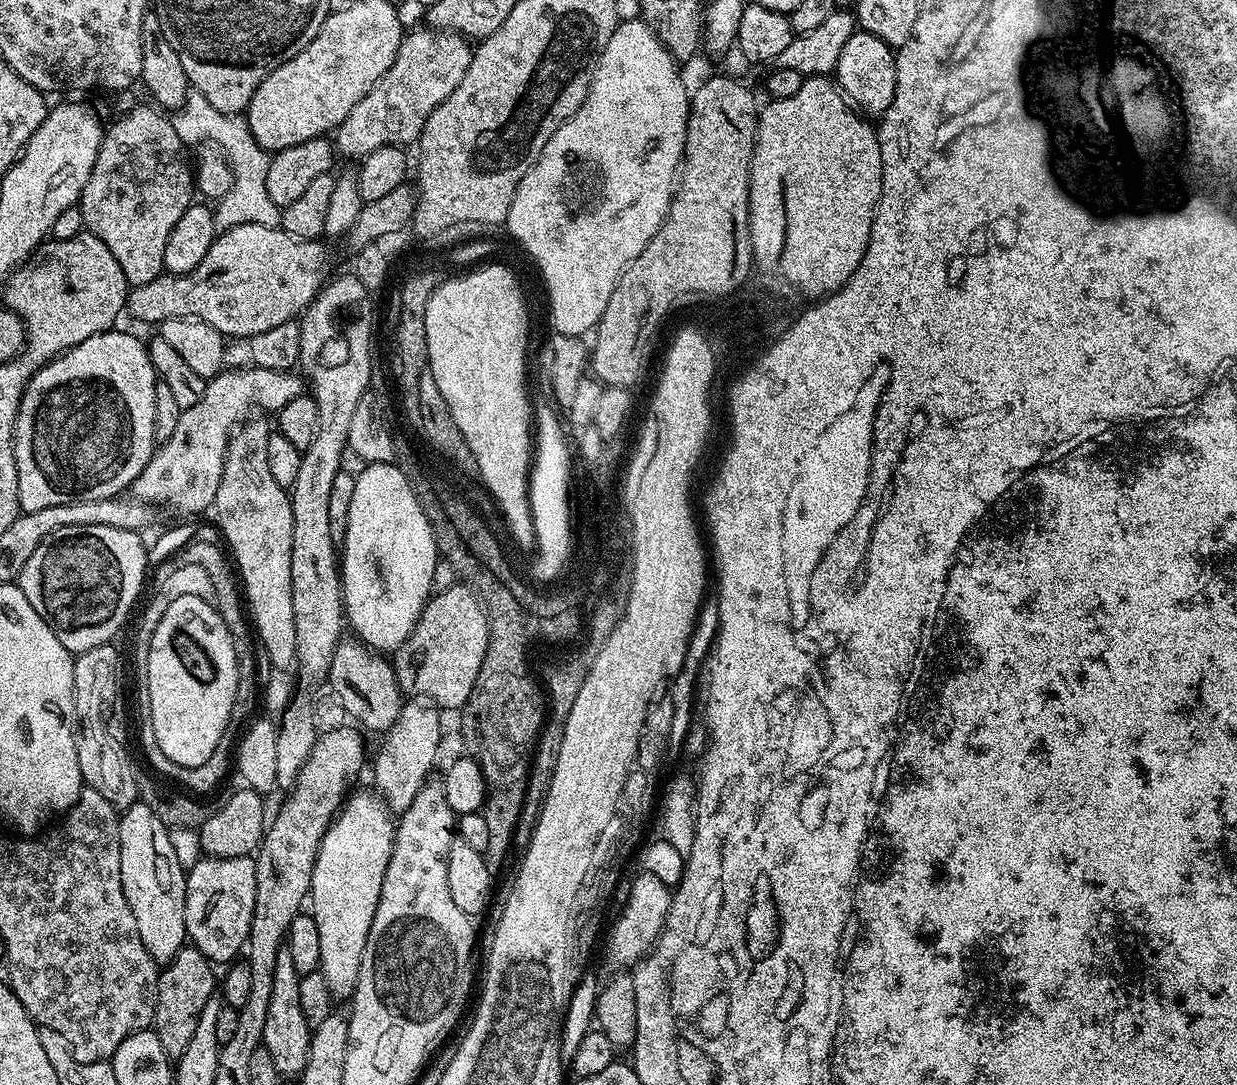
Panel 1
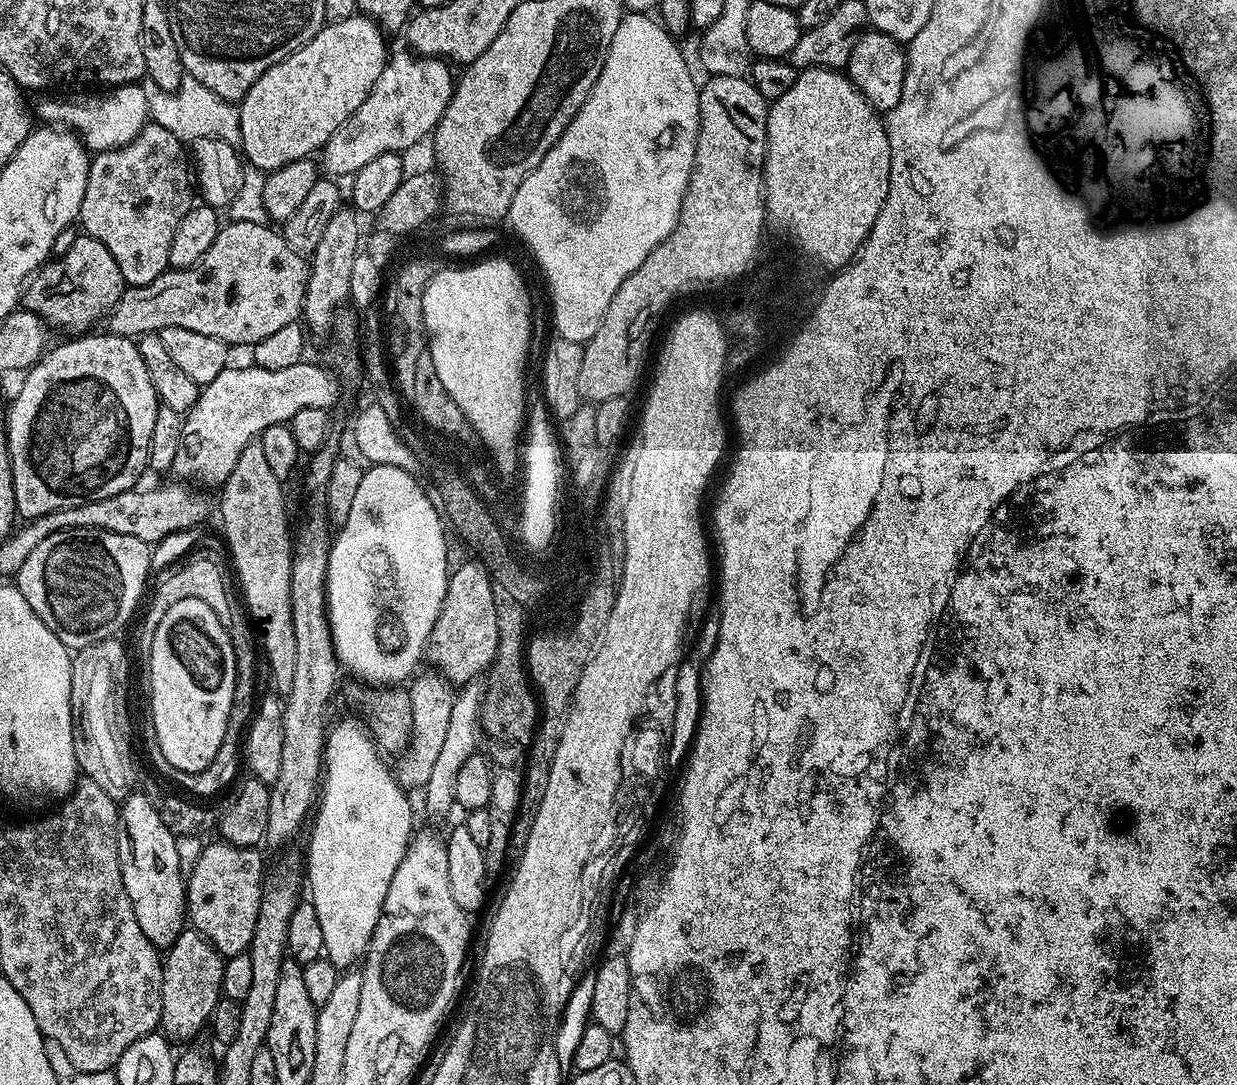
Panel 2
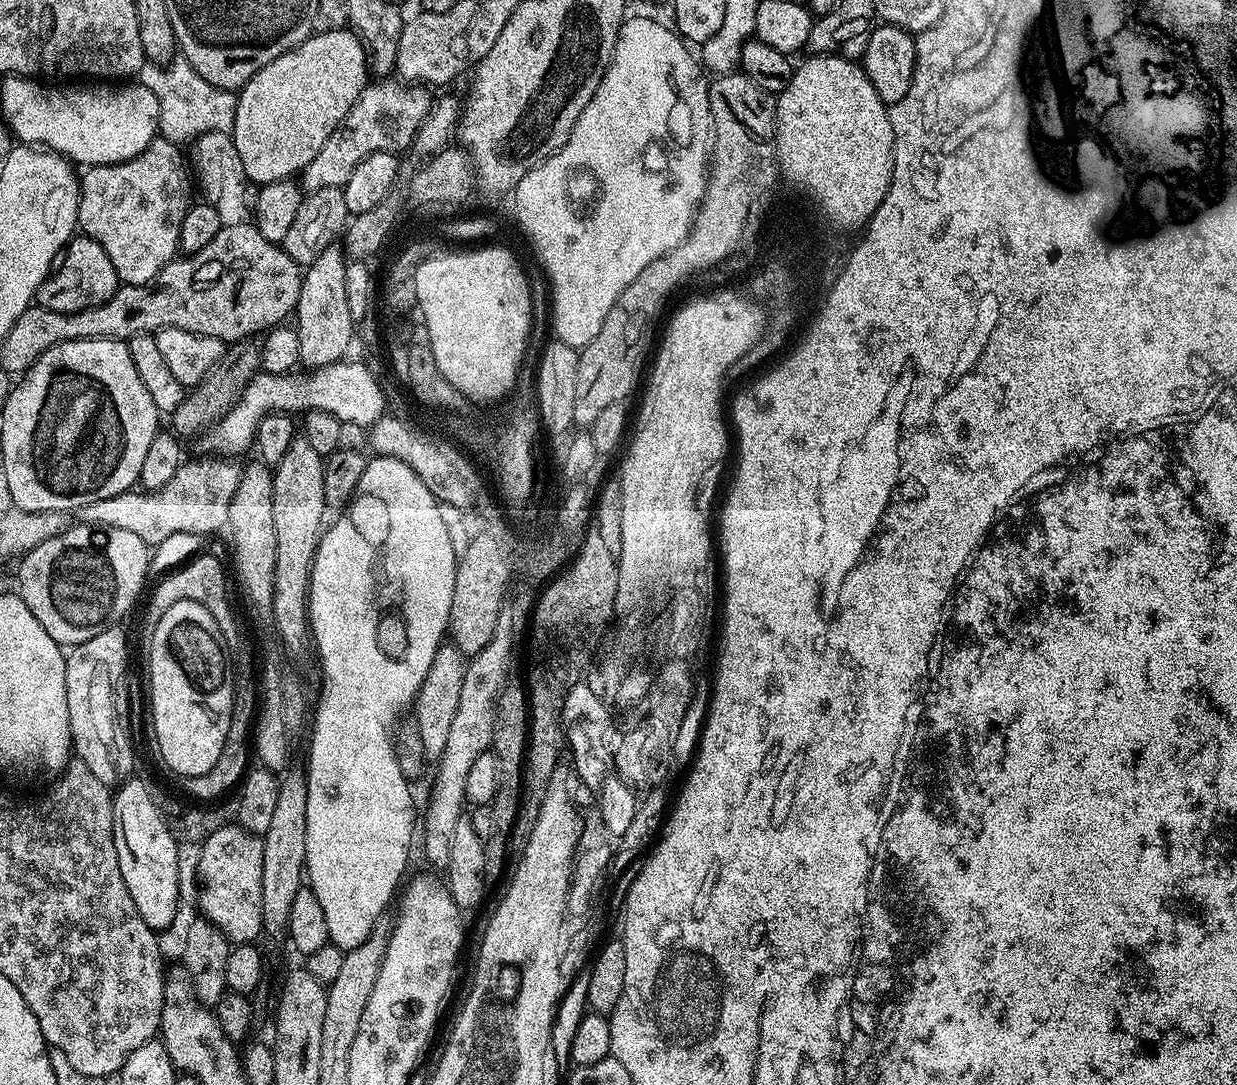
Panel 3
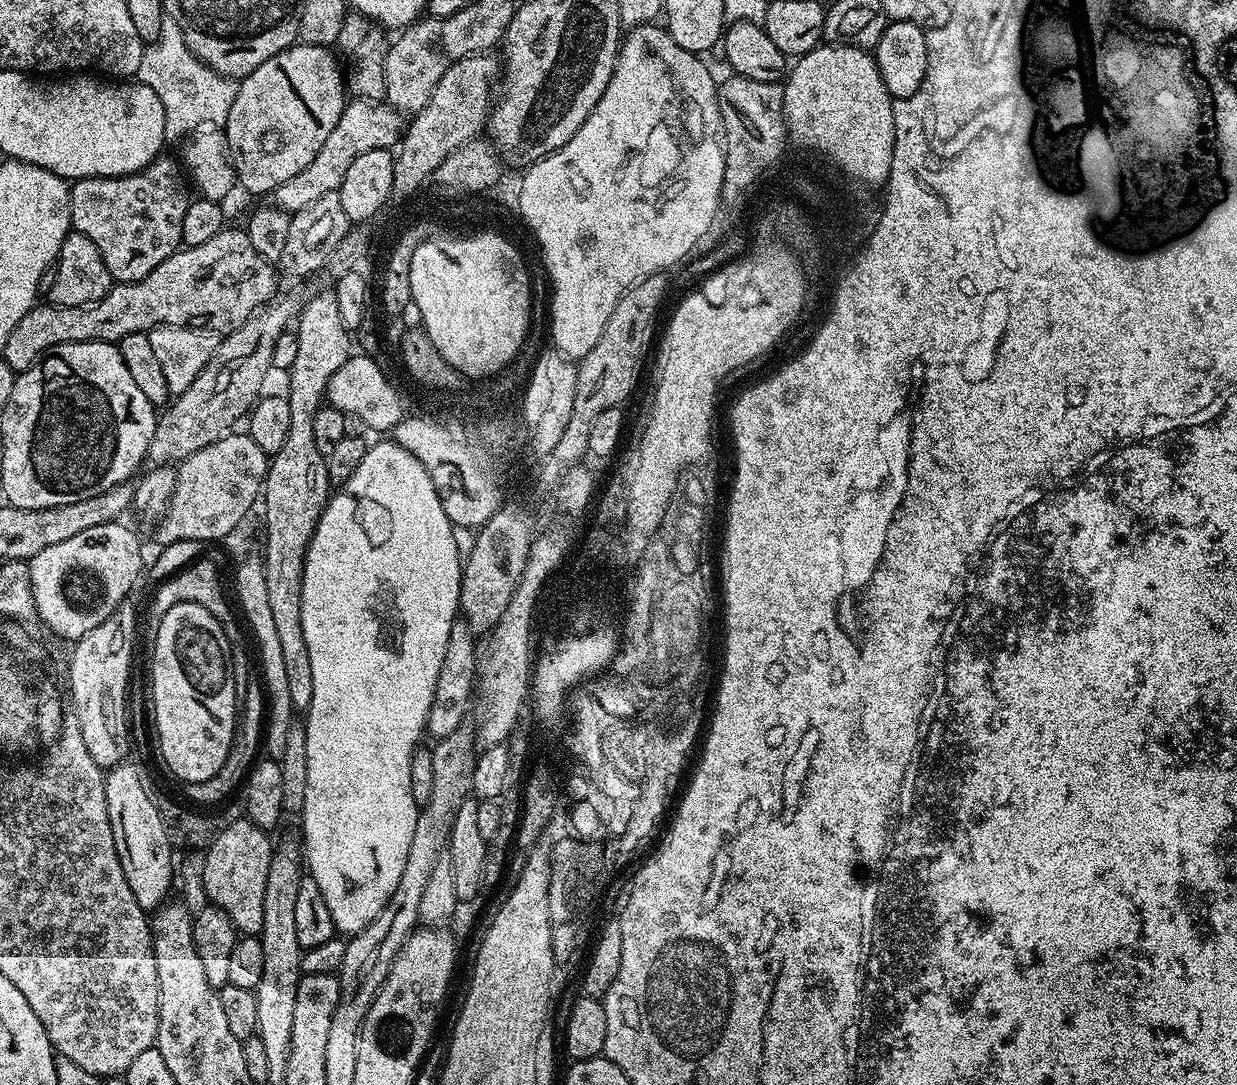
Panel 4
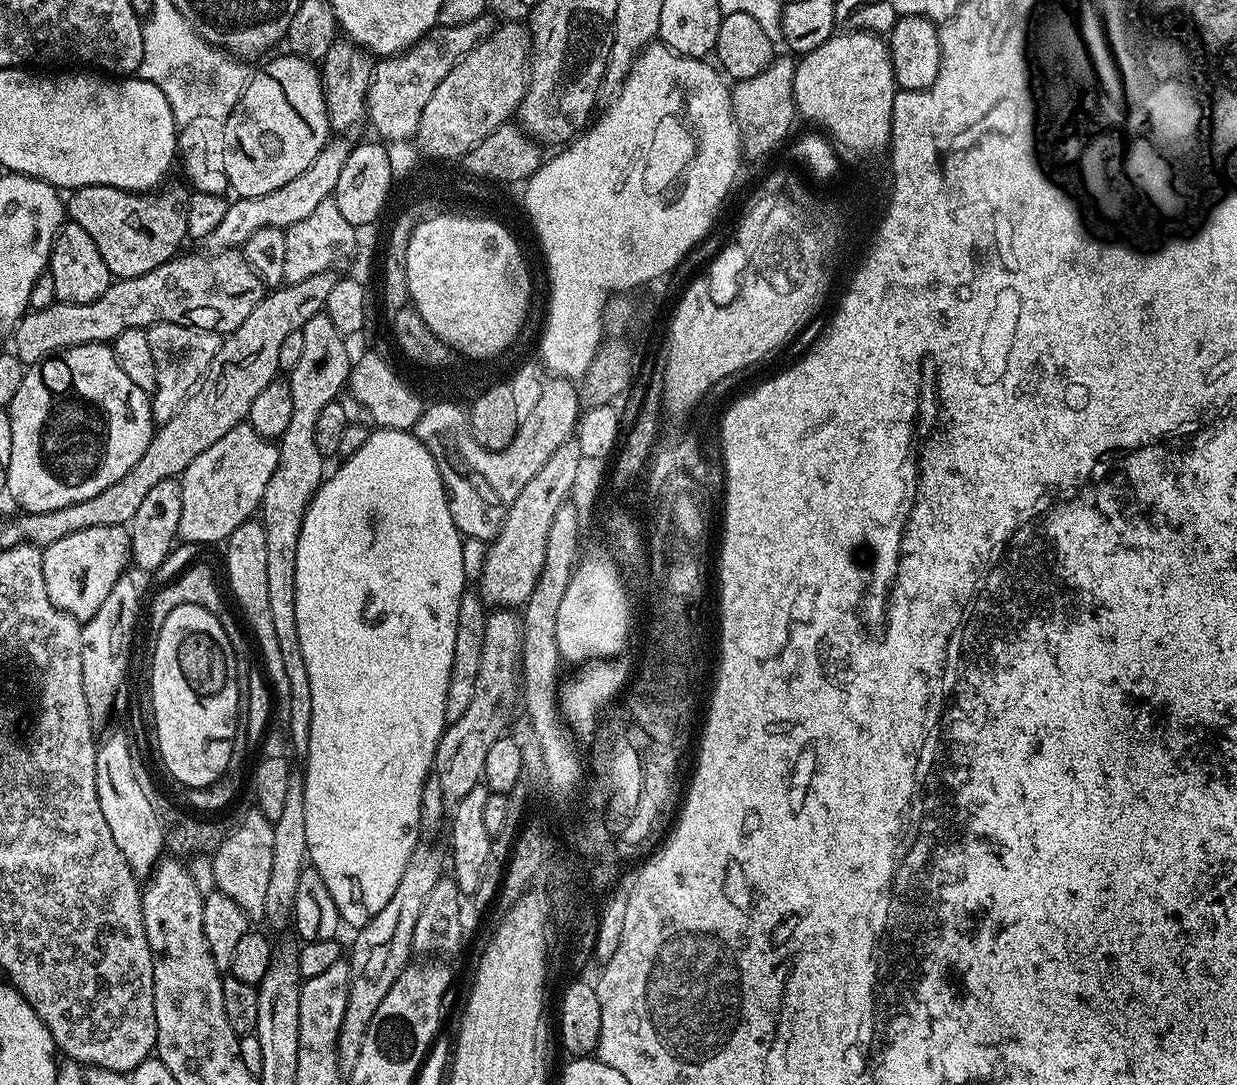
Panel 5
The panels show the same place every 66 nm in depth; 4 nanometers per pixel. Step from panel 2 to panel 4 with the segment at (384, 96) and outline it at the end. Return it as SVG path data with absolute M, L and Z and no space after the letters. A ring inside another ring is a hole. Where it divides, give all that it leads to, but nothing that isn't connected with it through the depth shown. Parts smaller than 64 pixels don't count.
M352 98L345 103L342 118L338 118L338 126L330 130L326 142L322 142L322 150L314 154L310 166L306 166L306 170L294 174L294 178L282 182L282 186L276 188L275 207L283 208L291 214L310 206L310 202L318 202L322 194L339 192L346 169L350 162L354 162L354 158L358 158L358 154L366 154L366 150L375 148L392 150L400 144L406 127L405 117L387 103L371 104L372 102L368 98Z

